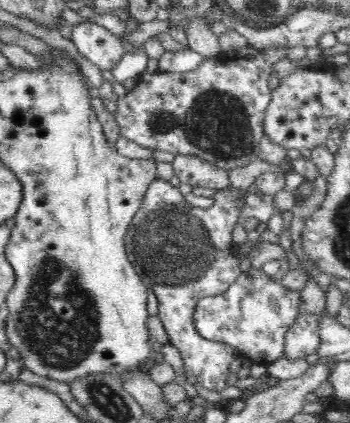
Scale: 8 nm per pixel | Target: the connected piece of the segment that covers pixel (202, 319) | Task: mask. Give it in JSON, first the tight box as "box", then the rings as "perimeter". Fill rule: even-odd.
{"box":[196,267,301,367],"perimeter":[[[251,267],[248,272],[241,272],[235,282],[226,293],[204,297],[196,303],[196,331],[204,339],[232,345],[240,355],[267,367],[283,356],[286,332],[300,311],[301,291],[284,288],[280,280],[272,280],[263,268]]]}

